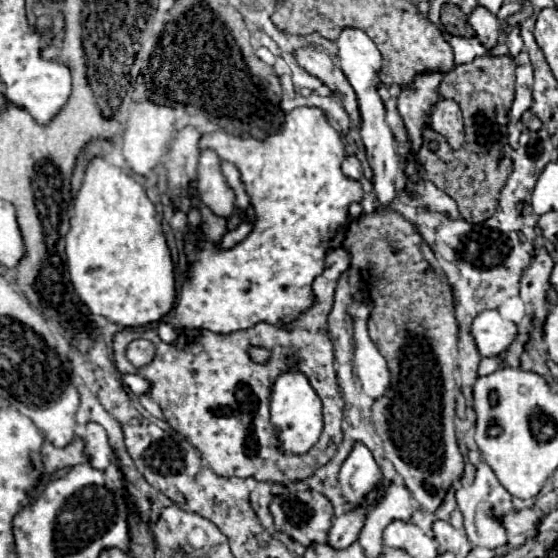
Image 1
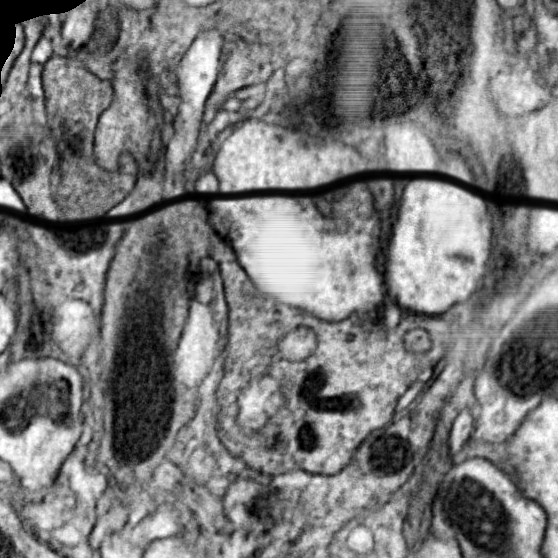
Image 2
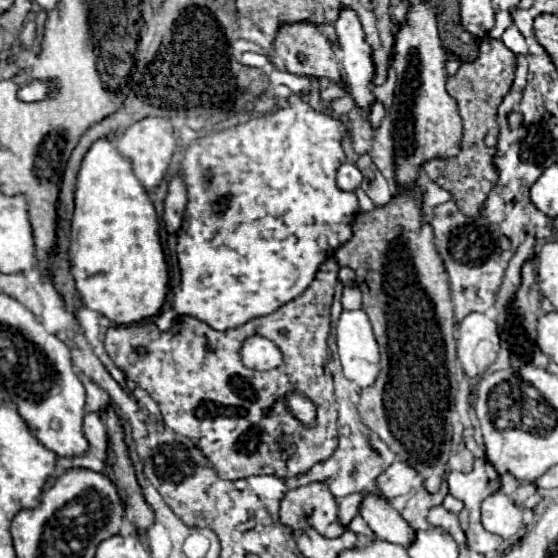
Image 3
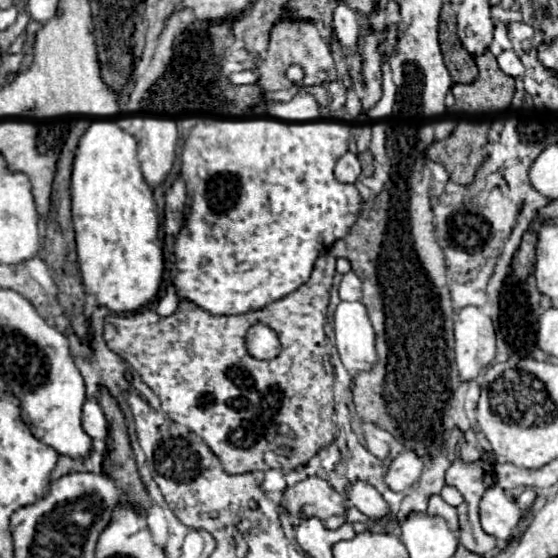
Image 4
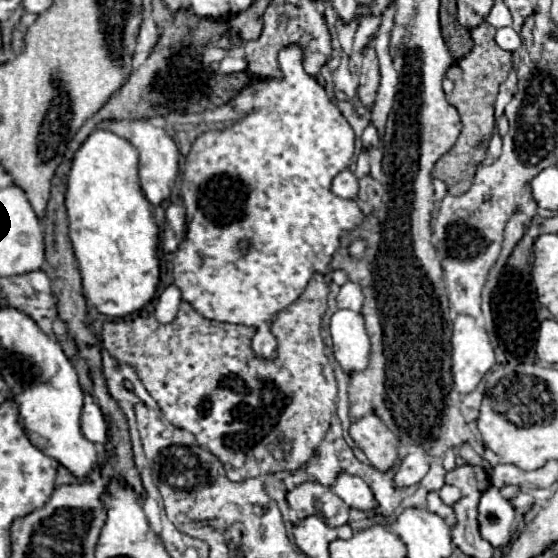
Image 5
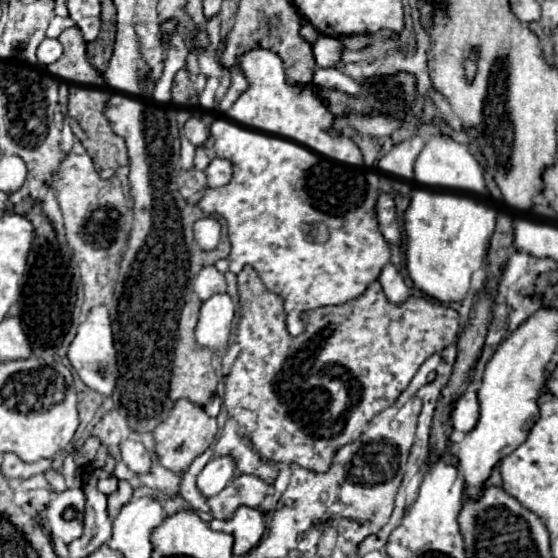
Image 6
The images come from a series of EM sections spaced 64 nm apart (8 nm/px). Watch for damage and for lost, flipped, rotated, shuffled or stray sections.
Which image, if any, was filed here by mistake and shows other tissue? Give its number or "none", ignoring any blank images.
none

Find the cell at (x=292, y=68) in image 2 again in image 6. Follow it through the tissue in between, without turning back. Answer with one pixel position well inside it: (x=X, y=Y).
(x=331, y=78)

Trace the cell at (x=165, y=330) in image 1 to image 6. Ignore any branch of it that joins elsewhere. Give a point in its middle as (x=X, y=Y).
(x=394, y=287)

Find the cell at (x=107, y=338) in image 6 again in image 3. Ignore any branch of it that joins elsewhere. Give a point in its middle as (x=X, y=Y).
(x=479, y=342)

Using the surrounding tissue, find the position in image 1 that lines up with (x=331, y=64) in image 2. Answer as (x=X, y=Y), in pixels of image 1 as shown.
(x=226, y=56)

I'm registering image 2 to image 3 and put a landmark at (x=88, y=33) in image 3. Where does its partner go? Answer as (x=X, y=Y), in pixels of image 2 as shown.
(x=469, y=37)

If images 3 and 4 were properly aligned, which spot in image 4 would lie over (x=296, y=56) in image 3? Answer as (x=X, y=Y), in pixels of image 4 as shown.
(x=296, y=69)

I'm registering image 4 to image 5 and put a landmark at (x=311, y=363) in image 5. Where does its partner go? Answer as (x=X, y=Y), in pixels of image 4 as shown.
(x=311, y=354)

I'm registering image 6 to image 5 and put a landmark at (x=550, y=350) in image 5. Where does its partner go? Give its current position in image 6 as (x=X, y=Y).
(x=8, y=344)

